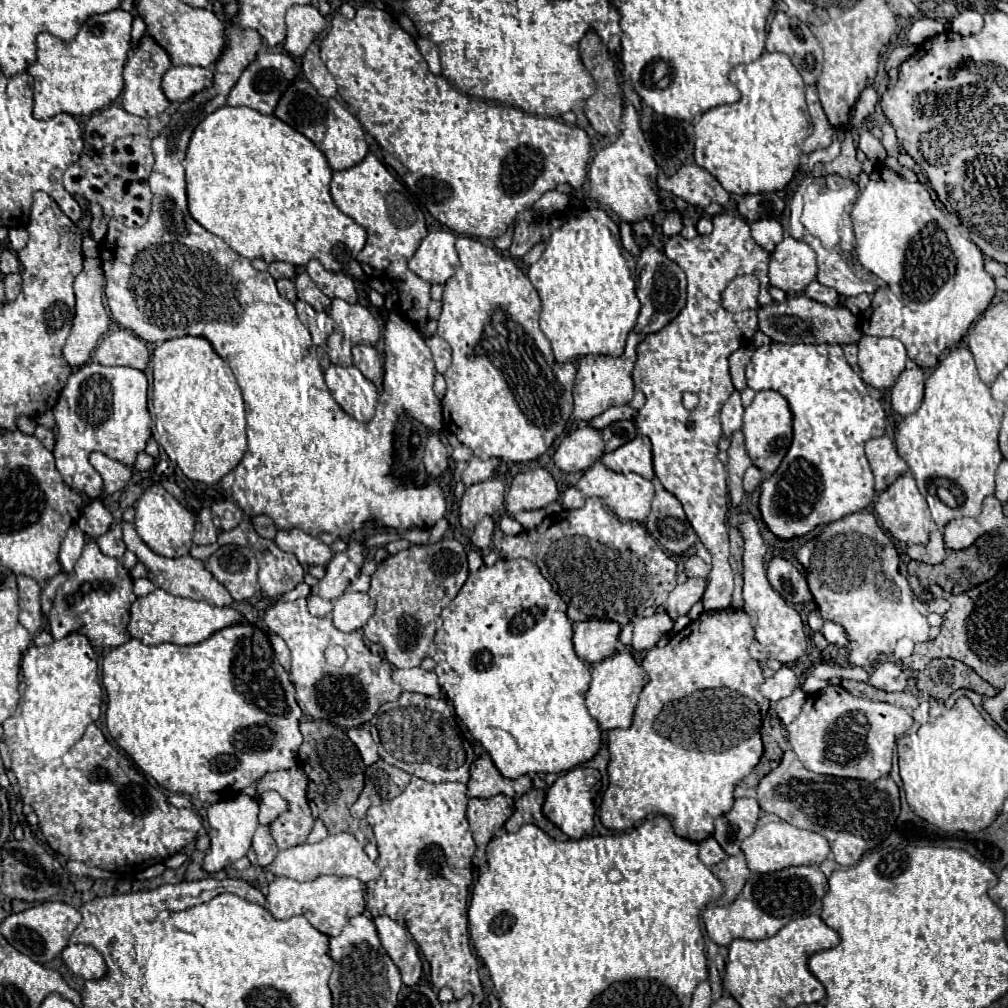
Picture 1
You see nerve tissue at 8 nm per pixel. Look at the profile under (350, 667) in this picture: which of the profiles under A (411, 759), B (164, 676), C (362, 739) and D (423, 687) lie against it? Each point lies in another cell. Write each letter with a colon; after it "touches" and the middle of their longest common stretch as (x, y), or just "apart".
A: touches (391, 701)
B: touches (294, 693)
C: touches (357, 727)
D: touches (395, 681)

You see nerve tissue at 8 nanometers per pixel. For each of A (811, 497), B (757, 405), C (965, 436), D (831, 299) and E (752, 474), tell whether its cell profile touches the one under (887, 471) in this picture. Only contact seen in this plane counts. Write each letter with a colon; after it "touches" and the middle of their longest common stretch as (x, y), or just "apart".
A: touches (868, 461)
B: apart
C: touches (900, 455)
D: apart
E: apart

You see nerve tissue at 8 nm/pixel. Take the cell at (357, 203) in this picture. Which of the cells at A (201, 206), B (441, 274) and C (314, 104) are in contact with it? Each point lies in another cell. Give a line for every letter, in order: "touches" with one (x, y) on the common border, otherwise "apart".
A: touches (347, 215)
B: touches (411, 257)
C: touches (352, 165)

